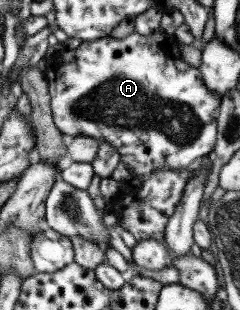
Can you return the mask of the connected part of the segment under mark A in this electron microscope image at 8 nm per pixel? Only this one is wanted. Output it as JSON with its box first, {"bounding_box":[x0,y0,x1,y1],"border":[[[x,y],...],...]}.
{"bounding_box":[41,30,221,177],"border":[[[160,30],[144,35],[134,32],[125,38],[114,38],[112,35],[108,35],[93,41],[82,41],[82,44],[74,50],[64,48],[62,51],[58,51],[56,55],[52,55],[41,66],[48,82],[52,118],[54,118],[56,128],[65,136],[96,138],[101,143],[108,143],[110,146],[114,146],[120,155],[120,160],[132,170],[134,175],[139,177],[150,176],[152,172],[164,170],[164,168],[180,170],[180,168],[192,166],[201,157],[208,155],[214,150],[214,145],[216,145],[217,141],[217,118],[221,99],[218,96],[214,96],[208,90],[208,86],[204,84],[204,78],[202,78],[201,72],[182,59],[180,46],[181,44],[177,42],[177,39],[173,35],[169,35],[165,31]]]}

